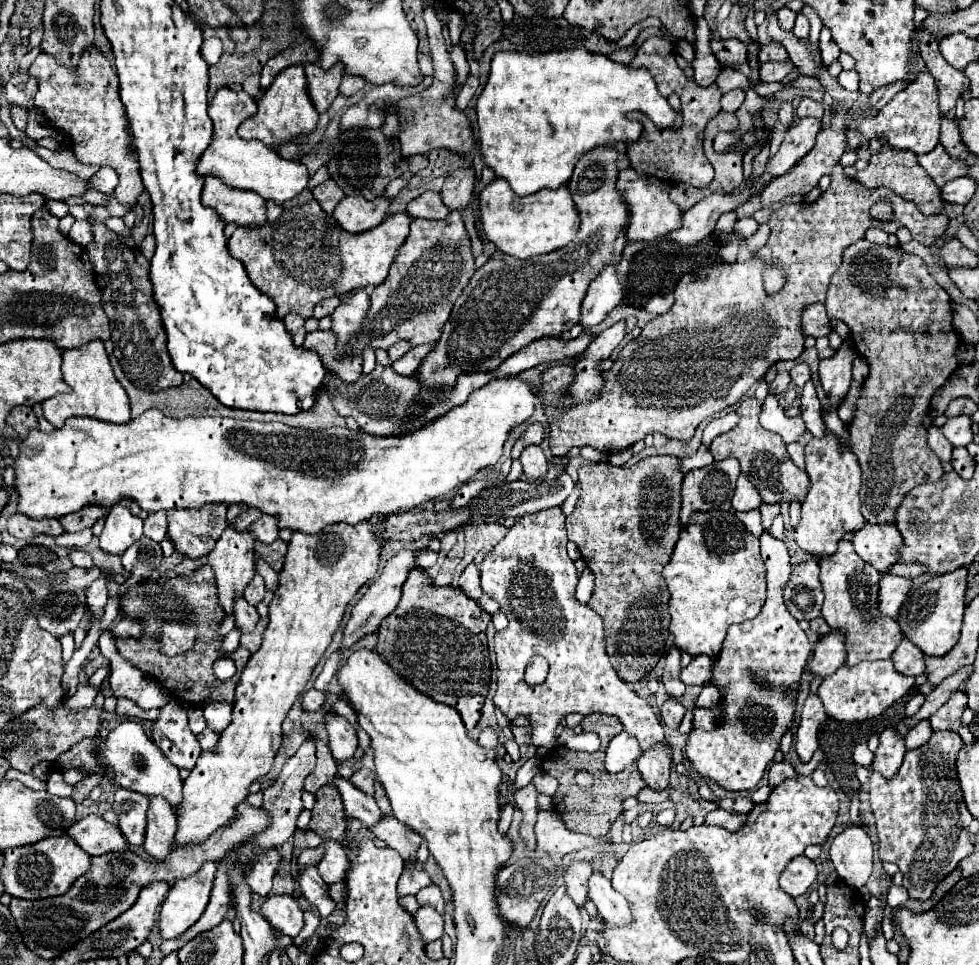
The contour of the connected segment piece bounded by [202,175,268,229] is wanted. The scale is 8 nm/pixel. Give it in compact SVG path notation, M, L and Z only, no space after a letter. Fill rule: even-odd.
M206 175L204 183L204 199L206 207L212 207L224 223L236 223L238 227L262 227L266 219L266 205L262 197L256 193L246 193L242 189L230 189L222 185L216 177Z

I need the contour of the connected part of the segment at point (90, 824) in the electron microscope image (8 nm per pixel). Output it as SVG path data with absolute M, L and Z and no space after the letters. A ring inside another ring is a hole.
M88 815L84 819L74 821L74 825L66 831L88 855L102 855L114 849L128 849L126 839L116 825L106 823L98 815Z

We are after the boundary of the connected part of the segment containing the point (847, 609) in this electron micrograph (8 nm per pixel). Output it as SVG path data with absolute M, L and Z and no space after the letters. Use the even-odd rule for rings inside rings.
M848 539L838 543L838 551L834 555L820 559L820 583L824 589L824 605L822 617L830 627L840 627L846 631L846 663L856 665L860 661L878 661L888 659L898 643L902 641L900 625L894 619L882 619L876 611L878 597L878 581L880 573L866 565L854 551Z

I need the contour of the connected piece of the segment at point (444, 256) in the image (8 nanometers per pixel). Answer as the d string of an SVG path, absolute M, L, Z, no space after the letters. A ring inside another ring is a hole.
M450 211L446 219L414 219L400 255L394 259L394 265L390 265L386 281L370 295L372 305L366 319L366 329L362 329L362 337L358 337L358 345L354 345L354 349L346 349L346 353L336 353L334 335L330 331L314 331L306 335L302 347L316 351L324 361L324 367L332 361L334 373L338 373L344 381L356 381L360 373L360 353L364 347L388 349L398 341L408 341L412 347L436 343L452 305L472 275L474 255L460 211ZM340 357L350 357L352 361L334 361Z

